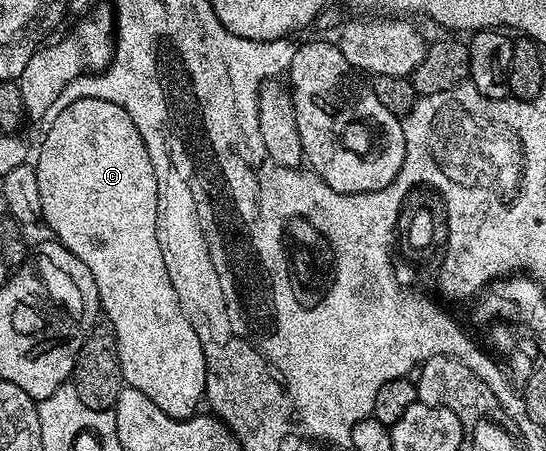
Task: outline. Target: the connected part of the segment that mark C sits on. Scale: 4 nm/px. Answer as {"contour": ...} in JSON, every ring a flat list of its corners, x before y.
{"contour":[[79,98,79,102,71,102,44,129,45,137,41,140,41,149,35,152,35,167,39,184,39,198,41,199,41,220,49,223,49,228,57,243,62,244,75,258,79,258,91,270,91,278,95,278,95,286,99,290,101,311,104,319,115,330,117,335,117,353,121,363,121,379,126,385,140,390,167,414,176,420,188,420,198,415,200,404,203,404,205,394,205,355,203,346,199,342,199,334,195,334,195,326,183,314,183,306,179,302,179,294,175,294,175,286,171,286,171,278,167,274,167,266,163,263,163,250,159,250,157,237,157,203,159,202,159,186,155,182,155,166,151,166,151,154,147,154,147,146,143,146,143,138,139,130,135,130,135,122,123,110,123,106,115,106,115,102,107,102,103,98]]}

